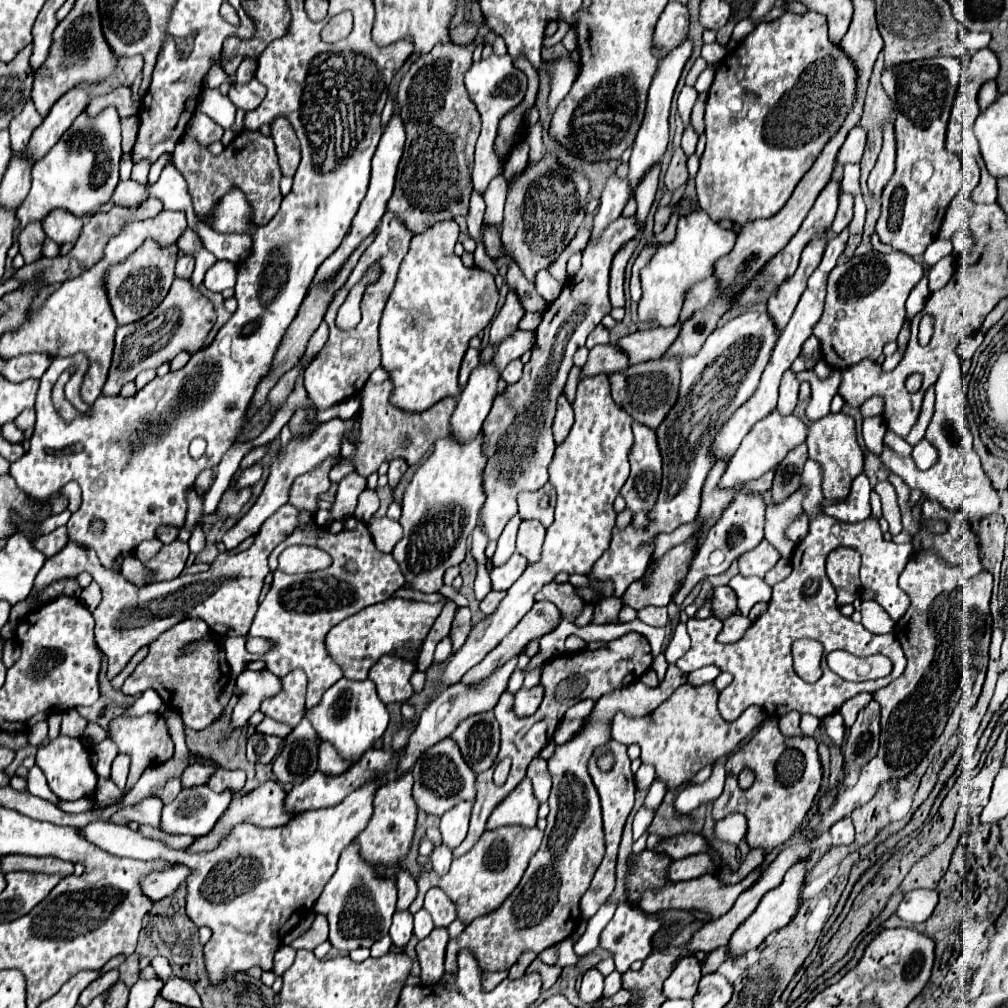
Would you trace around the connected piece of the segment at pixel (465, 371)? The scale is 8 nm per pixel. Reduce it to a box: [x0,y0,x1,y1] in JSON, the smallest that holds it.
[460,348,480,388]

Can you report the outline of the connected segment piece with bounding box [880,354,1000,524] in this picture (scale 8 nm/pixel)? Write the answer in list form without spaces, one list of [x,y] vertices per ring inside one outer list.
[[[950,354],[946,358],[946,364],[934,388],[936,388],[936,406],[934,406],[934,416],[927,427],[925,438],[938,450],[938,462],[930,470],[920,472],[918,468],[914,468],[912,458],[900,458],[890,448],[882,450],[880,454],[882,462],[894,474],[898,474],[906,482],[908,488],[920,488],[926,498],[940,502],[946,510],[952,510],[952,512],[962,510],[970,524],[980,522],[982,516],[998,508],[1000,500],[998,500],[998,494],[990,488],[990,480],[982,472],[978,454],[972,448],[972,434],[970,434],[968,420],[966,420],[966,394],[964,394],[958,354]]]

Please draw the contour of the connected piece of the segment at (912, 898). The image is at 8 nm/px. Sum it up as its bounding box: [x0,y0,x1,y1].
[896,890,938,924]

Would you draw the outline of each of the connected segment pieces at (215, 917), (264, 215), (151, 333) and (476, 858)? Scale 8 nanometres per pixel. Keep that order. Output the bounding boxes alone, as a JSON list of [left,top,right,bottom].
[[76,772,390,986],[174,130,282,226],[102,278,216,396],[408,826,542,924]]

